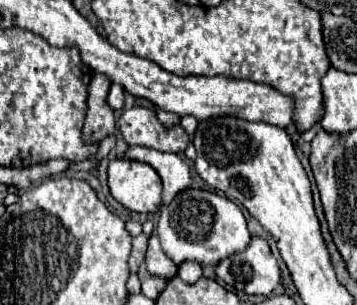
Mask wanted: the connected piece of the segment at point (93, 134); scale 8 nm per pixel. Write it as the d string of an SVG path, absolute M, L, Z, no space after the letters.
M94 74L90 86L88 86L88 112L84 122L84 142L86 144L100 144L106 136L116 132L116 122L112 108L106 104L110 78L106 74Z

